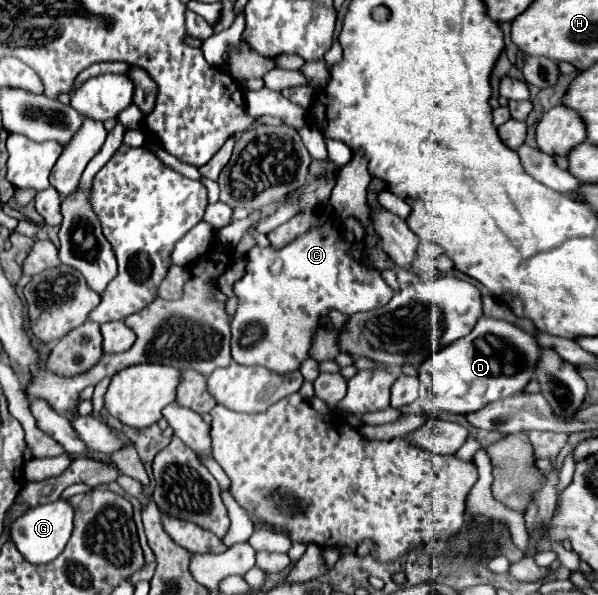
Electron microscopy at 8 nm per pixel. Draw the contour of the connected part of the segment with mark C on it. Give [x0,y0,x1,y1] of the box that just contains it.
[232,209,394,373]

